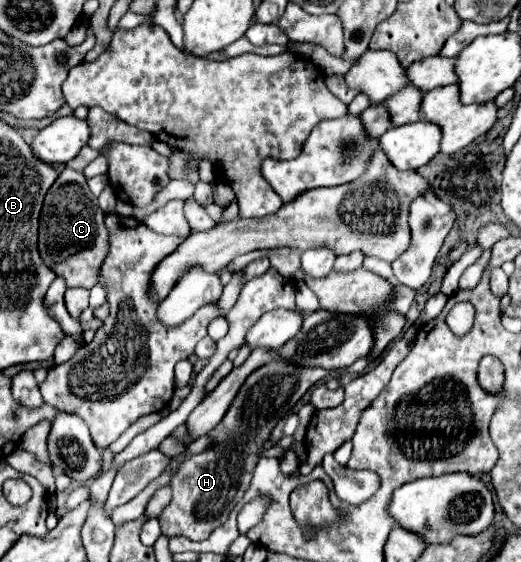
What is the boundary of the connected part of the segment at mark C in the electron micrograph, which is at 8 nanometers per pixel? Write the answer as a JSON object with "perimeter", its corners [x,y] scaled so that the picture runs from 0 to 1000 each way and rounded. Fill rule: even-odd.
{"perimeter":[[[127,297],[88,343],[77,379],[73,447],[81,464],[127,500],[127,511],[173,514],[192,496],[192,475],[207,454],[207,407],[188,354],[169,336],[165,315]]]}

